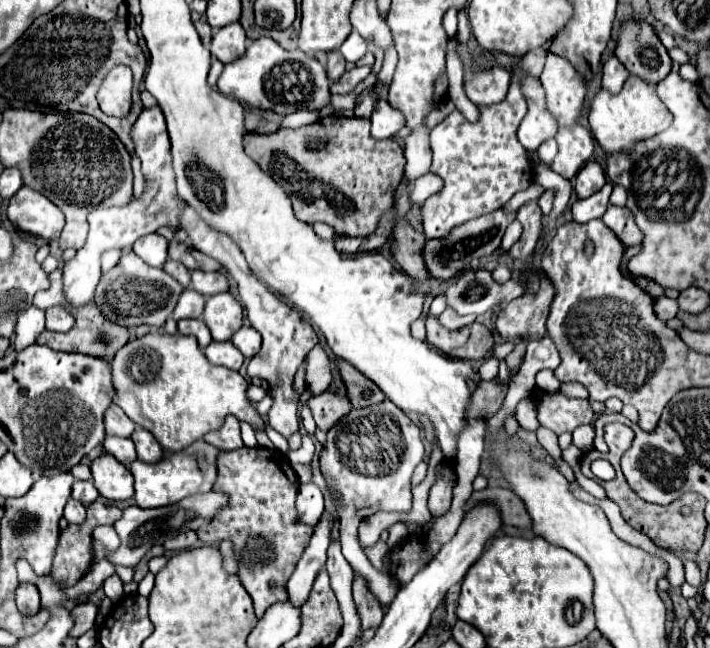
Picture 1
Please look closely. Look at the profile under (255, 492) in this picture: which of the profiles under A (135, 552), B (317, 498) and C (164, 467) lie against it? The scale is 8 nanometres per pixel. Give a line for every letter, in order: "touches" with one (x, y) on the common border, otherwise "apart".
A: touches (219, 510)
B: touches (297, 511)
C: touches (217, 470)

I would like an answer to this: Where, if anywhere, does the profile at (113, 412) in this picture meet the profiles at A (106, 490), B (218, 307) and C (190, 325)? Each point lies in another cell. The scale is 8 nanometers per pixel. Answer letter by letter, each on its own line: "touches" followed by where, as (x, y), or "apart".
A: apart
B: apart
C: apart

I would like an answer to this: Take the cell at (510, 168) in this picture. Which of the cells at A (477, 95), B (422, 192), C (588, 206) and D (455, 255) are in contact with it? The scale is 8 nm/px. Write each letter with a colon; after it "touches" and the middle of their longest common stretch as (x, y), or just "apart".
A: touches (502, 99)
B: touches (435, 192)
C: apart
D: touches (464, 222)

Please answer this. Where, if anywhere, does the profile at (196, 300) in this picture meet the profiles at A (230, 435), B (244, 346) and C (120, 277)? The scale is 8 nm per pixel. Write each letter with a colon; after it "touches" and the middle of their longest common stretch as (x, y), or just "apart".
A: apart
B: apart
C: touches (176, 302)

